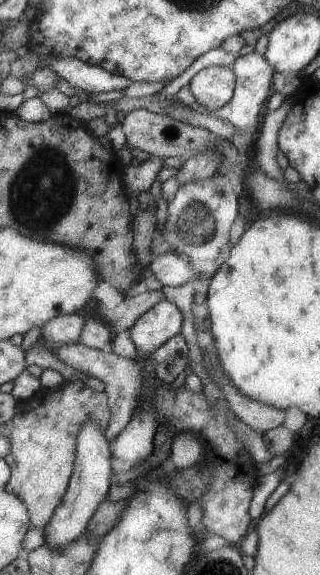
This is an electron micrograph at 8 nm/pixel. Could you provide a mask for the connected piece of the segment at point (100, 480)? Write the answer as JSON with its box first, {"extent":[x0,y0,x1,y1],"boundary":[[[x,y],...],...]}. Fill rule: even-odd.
{"extent":[45,418,111,548],"boundary":[[[89,418],[83,426],[81,432],[77,434],[76,457],[72,475],[68,484],[67,492],[63,495],[63,500],[55,508],[49,524],[45,526],[45,544],[51,548],[65,548],[73,540],[77,540],[89,524],[89,520],[99,505],[108,498],[111,488],[109,476],[111,476],[111,457],[110,444],[105,438],[105,430]]]}

